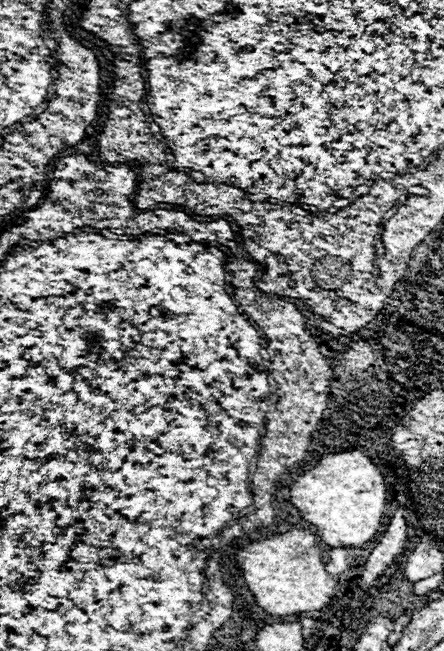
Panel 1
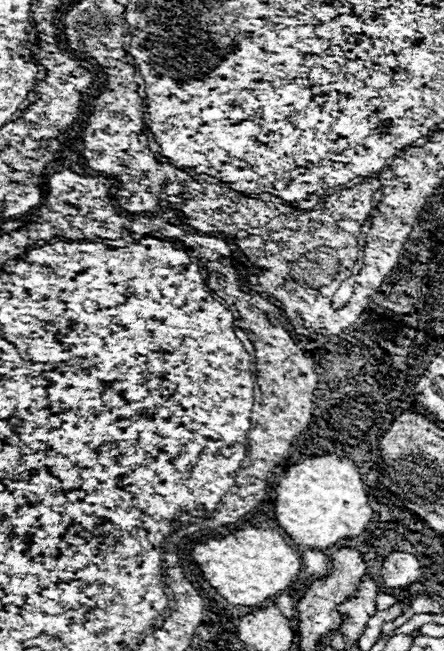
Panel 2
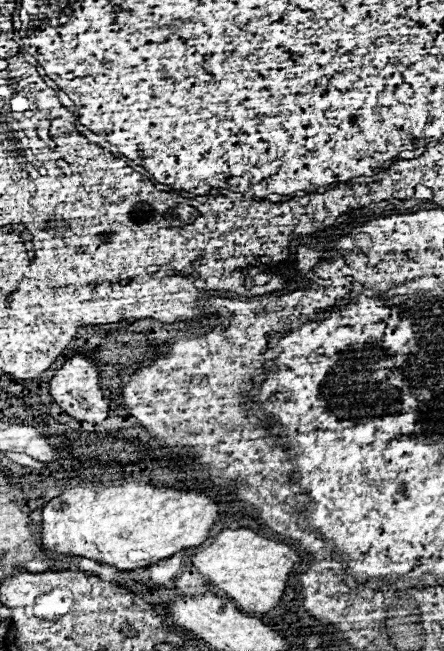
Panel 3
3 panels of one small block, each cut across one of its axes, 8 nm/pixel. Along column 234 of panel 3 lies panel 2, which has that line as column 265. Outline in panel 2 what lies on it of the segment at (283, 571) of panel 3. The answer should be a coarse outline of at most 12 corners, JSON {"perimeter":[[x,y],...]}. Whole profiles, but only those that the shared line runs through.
{"perimeter":[[252,526],[189,554],[218,594],[260,608],[298,582],[300,554]]}

